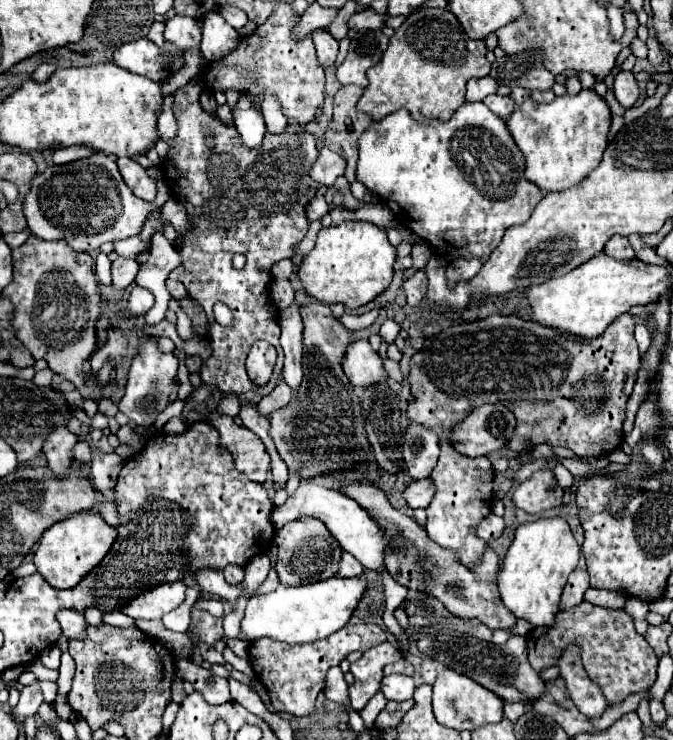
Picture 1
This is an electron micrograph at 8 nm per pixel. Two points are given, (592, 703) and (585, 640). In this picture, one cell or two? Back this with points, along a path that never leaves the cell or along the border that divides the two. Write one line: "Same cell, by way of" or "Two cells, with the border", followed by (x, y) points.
Two cells, with the border (558, 666), (559, 659), (562, 657), (565, 649), (568, 649), (570, 646), (577, 646), (587, 675), (595, 683), (599, 684), (610, 704)

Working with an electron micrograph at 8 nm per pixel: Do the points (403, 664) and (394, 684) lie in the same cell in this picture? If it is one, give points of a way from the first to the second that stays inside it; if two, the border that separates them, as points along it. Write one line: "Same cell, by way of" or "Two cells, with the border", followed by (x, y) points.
Two cells, with the border (384, 676), (394, 674), (413, 676)

